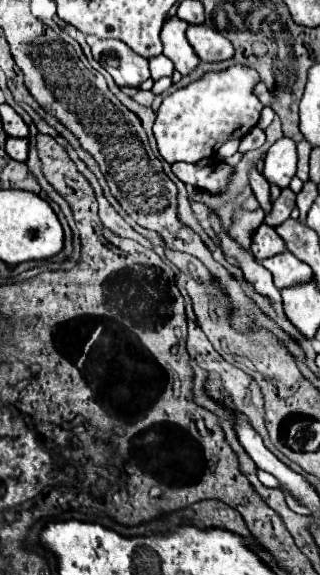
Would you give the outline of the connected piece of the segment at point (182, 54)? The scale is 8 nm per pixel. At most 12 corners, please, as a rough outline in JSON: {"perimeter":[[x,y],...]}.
{"perimeter":[[173,17],[161,31],[163,55],[181,75],[199,65],[185,37],[185,21]]}

